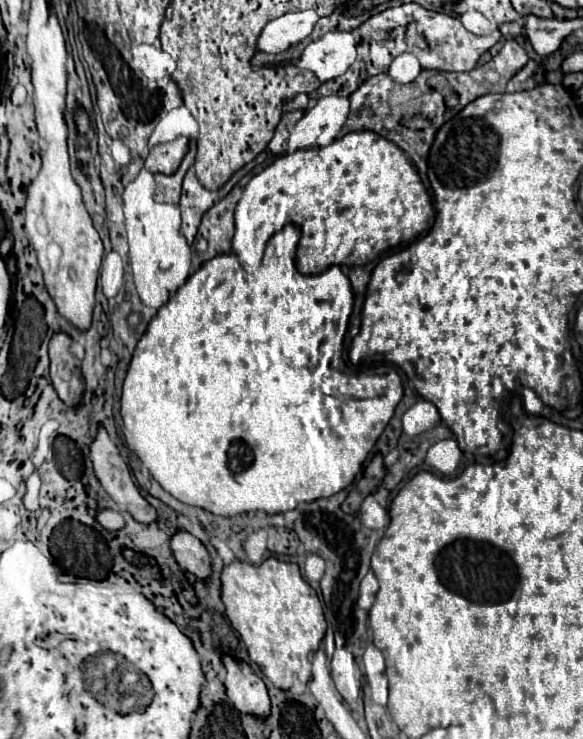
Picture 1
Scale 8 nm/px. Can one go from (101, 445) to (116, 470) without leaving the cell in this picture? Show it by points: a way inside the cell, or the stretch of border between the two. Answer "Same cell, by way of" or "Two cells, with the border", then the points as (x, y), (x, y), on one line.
Same cell, by way of (109, 471)

